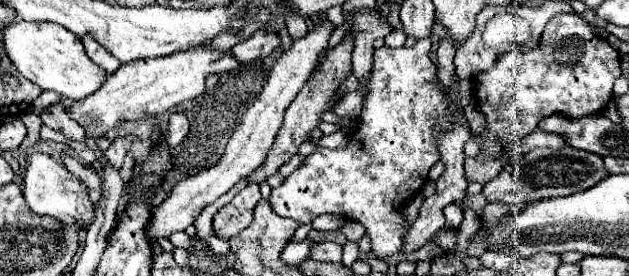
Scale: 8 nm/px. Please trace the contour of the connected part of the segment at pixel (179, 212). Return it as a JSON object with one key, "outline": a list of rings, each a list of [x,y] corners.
{"outline":[[[317,19],[317,23],[307,31],[305,37],[293,39],[291,47],[287,51],[283,51],[283,55],[275,61],[275,67],[269,73],[269,81],[263,87],[257,101],[245,111],[243,121],[231,135],[223,157],[213,167],[179,181],[173,187],[173,191],[169,193],[169,197],[159,207],[153,207],[151,223],[147,227],[147,235],[151,239],[169,237],[175,231],[185,231],[189,225],[193,225],[193,221],[203,211],[203,207],[211,205],[215,199],[219,199],[223,193],[227,193],[237,181],[241,181],[251,171],[255,171],[255,167],[259,167],[259,163],[263,161],[263,151],[267,151],[267,147],[271,147],[271,139],[275,139],[273,135],[275,135],[275,131],[279,131],[279,123],[283,123],[283,111],[291,105],[295,95],[303,89],[305,81],[315,71],[319,55],[323,51],[327,51],[327,47],[329,47],[333,29],[335,29],[335,25],[329,19]]]}

